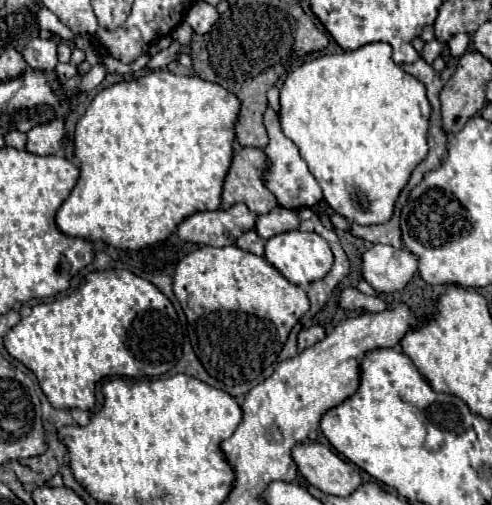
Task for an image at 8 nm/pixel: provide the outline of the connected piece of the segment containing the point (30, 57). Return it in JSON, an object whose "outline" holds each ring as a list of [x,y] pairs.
{"outline":[[[36,38],[22,50],[22,56],[26,58],[26,62],[32,70],[40,70],[40,72],[54,72],[56,64],[58,64],[54,40]]]}

